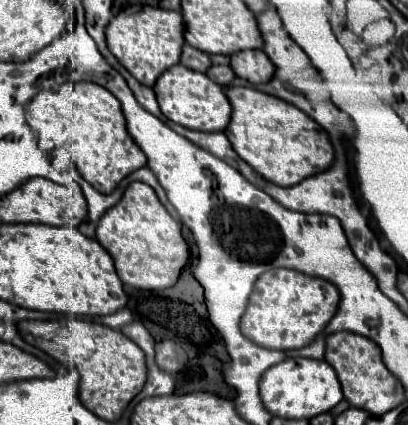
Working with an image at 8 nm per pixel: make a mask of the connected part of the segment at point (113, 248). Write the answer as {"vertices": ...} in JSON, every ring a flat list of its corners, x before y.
{"vertices":[[138,181,130,183,122,199,100,217,96,225,96,241,112,255,122,283,136,289,172,287,188,261,188,245,182,239,178,221,168,215,154,189]]}

